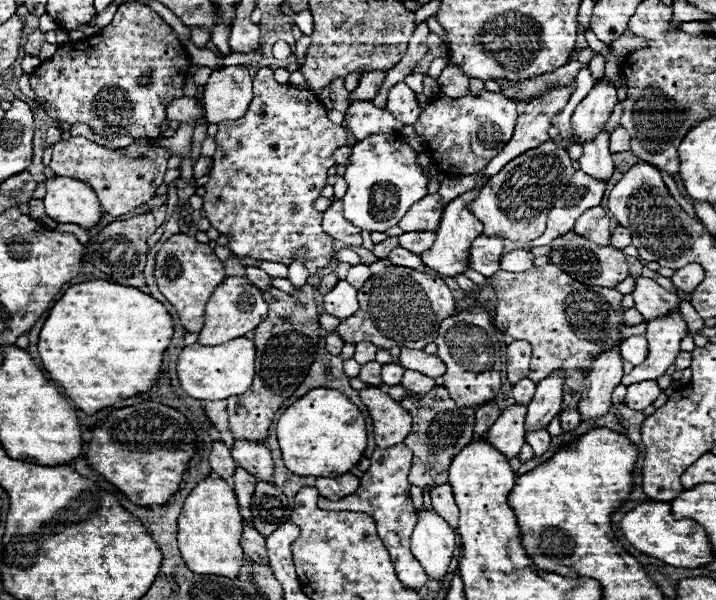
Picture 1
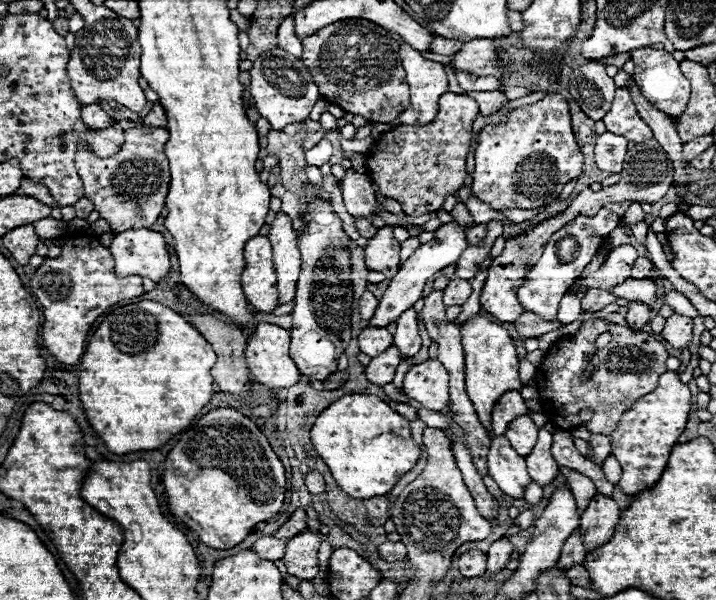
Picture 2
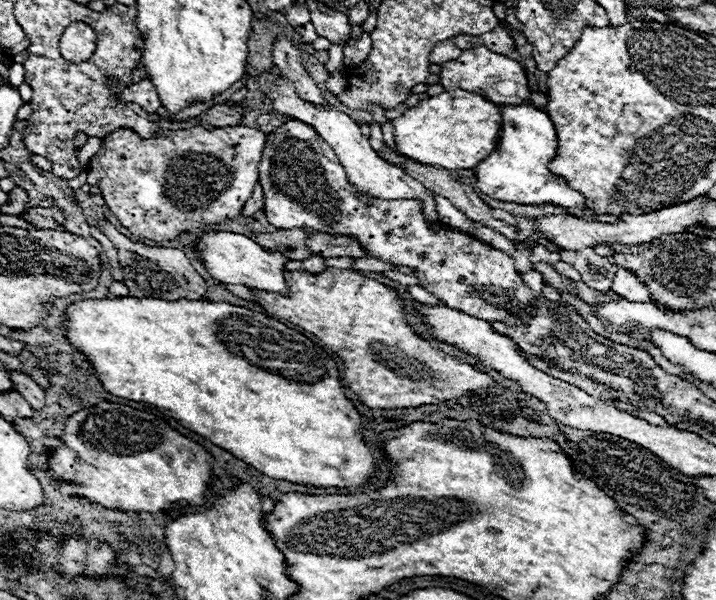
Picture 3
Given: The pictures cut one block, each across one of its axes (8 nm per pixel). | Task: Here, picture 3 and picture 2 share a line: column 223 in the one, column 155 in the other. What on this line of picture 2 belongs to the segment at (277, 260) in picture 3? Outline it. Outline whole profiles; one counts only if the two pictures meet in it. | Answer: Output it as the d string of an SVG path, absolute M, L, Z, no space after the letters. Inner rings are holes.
M124 230L112 238L116 276L142 276L160 282L170 270L164 236L154 230Z

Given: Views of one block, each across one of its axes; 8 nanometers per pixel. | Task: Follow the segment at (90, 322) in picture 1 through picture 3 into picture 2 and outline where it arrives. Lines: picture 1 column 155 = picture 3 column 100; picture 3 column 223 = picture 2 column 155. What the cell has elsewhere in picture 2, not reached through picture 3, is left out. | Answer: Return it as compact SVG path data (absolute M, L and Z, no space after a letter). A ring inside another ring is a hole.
M152 300L120 306L118 310L110 312L92 334L80 360L78 388L86 420L114 454L160 448L174 434L182 432L210 402L214 394L210 368L214 362L216 352L206 338L172 308Z

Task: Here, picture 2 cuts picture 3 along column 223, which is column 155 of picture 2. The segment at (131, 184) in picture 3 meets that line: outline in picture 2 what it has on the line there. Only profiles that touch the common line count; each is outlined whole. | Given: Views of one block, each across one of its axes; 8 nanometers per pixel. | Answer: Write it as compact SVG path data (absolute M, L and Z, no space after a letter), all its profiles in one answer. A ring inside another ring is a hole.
M130 128L124 130L124 144L120 152L108 158L98 158L86 150L76 154L76 166L80 178L84 180L86 198L94 204L94 210L100 212L114 232L150 228L160 218L170 186L168 158L164 154L166 140L166 128Z

